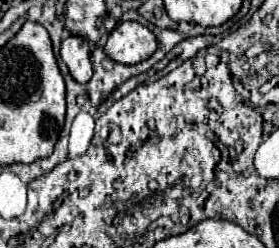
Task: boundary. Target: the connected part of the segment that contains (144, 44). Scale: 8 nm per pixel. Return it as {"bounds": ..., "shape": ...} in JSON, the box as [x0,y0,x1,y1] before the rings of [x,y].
{"bounds":[105,22,157,64],"shape":[[[119,22],[107,36],[105,54],[119,64],[137,64],[157,50],[157,40],[149,28],[139,22]]]}

